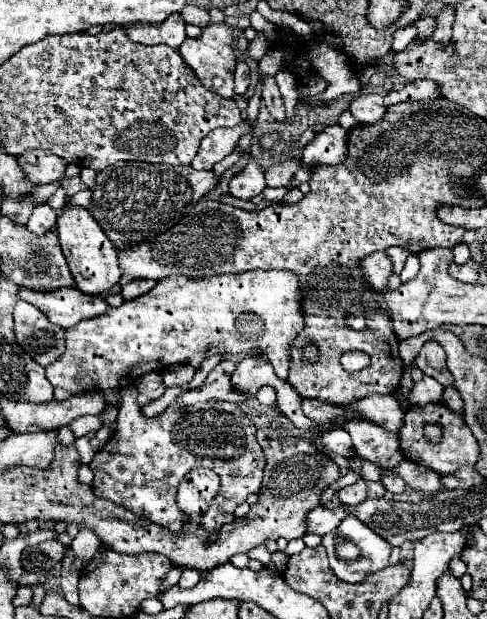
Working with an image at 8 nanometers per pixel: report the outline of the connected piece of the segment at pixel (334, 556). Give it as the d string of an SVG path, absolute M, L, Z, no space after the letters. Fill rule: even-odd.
M345 517L337 529L323 535L321 545L327 549L327 557L329 557L329 565L331 565L333 573L349 583L363 581L367 575L377 573L379 569L387 567L391 549L393 549L383 537L379 537L375 531L371 531L367 525L363 525L357 517Z

